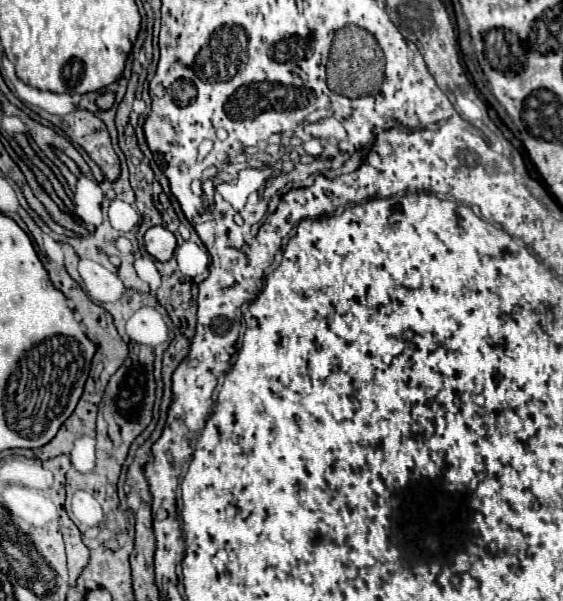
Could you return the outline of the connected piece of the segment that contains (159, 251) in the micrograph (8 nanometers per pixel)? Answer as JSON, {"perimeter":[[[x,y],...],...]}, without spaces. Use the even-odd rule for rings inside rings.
{"perimeter":[[[150,227],[144,235],[144,247],[158,261],[168,261],[176,249],[176,237],[166,227]]]}

